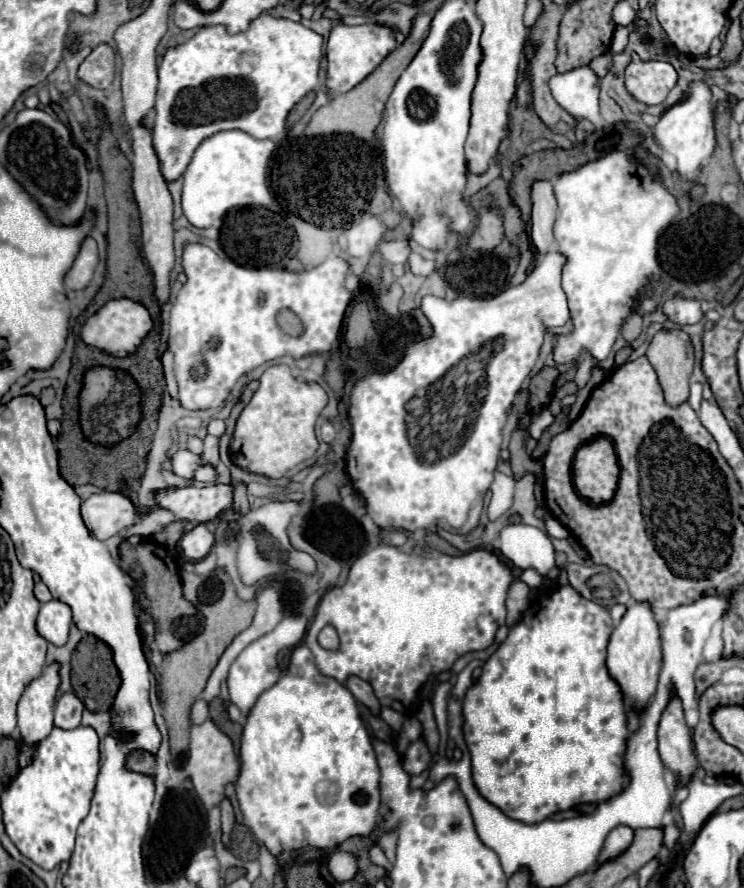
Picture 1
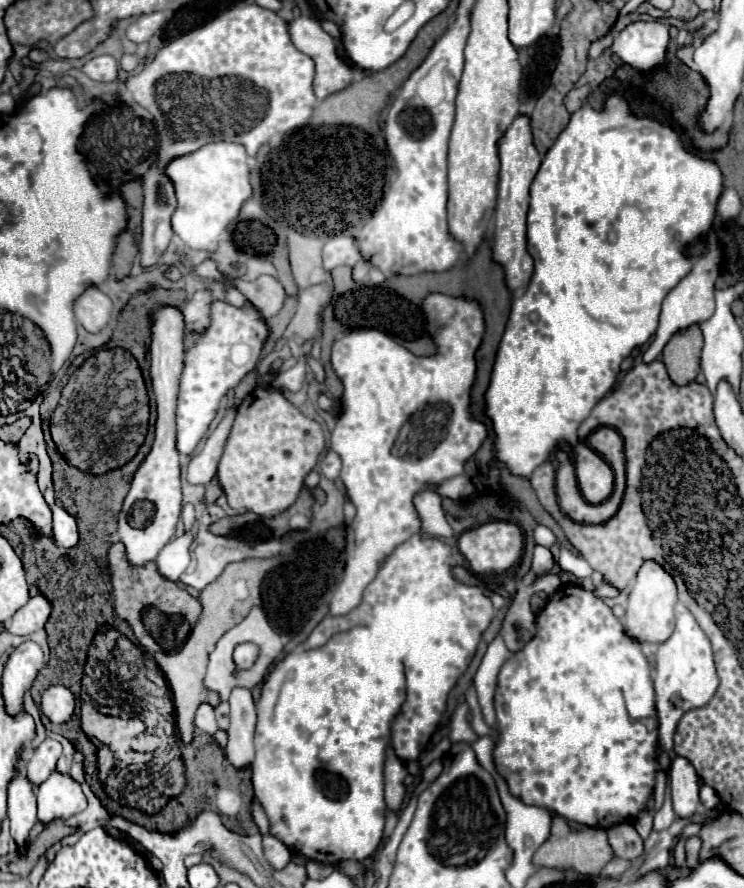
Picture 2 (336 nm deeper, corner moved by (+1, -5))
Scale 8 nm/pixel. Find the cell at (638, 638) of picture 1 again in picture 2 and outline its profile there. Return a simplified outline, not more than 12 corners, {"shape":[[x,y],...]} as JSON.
{"shape":[[644,561],[626,605],[626,631],[662,643],[674,631],[678,591]]}

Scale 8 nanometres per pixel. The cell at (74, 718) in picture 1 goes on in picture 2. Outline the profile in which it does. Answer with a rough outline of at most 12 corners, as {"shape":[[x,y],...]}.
{"shape":[[54,739],[32,751],[26,779],[38,789],[54,771],[62,745]]}

